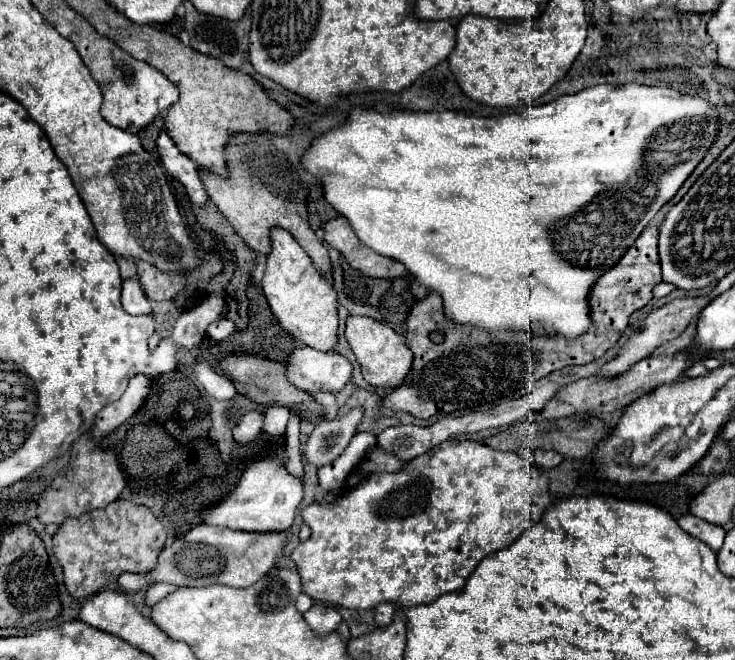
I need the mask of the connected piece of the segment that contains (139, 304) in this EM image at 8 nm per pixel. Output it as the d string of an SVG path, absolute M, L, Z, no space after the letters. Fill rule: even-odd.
M134 278L124 280L122 306L129 314L147 314L152 311L151 304L138 280L134 280Z

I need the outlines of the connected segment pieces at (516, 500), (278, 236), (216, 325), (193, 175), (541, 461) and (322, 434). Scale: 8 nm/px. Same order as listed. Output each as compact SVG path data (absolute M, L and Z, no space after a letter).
M450 440L446 444L440 444L438 448L428 452L426 456L420 456L420 458L408 462L398 472L372 474L370 478L362 480L358 484L358 488L346 490L334 502L328 502L328 504L314 502L314 504L306 506L302 510L302 518L310 526L312 536L306 542L296 546L296 550L292 552L292 560L296 562L298 572L302 576L302 592L318 602L328 602L328 604L336 604L336 606L352 608L352 610L360 610L360 608L368 610L380 602L394 602L400 606L430 604L432 600L436 600L442 594L460 590L464 586L464 582L468 580L468 576L472 574L472 570L478 566L478 562L484 556L514 544L530 526L534 526L542 518L544 510L550 506L550 502L552 502L552 498L548 494L548 478L536 466L532 466L530 462L520 458L516 452L498 452L490 446L486 446L482 442L474 442L474 440Z
M282 228L270 230L272 250L266 258L266 270L262 278L262 290L270 304L272 314L280 322L280 326L302 340L306 346L314 350L332 350L338 342L338 314L336 314L336 292L326 280L324 274L316 270L308 254L300 248L300 244Z
M220 318L218 322L212 322L212 324L208 326L208 330L210 330L210 336L214 336L216 340L226 340L236 328L234 328L234 322L232 322L232 320Z
M160 132L158 140L156 140L156 150L160 154L160 162L162 162L164 170L186 188L190 202L200 208L206 206L208 194L200 182L200 176L196 172L196 164L192 164L192 160L188 160L188 156L184 156L176 148L176 144L172 142L172 138L166 132Z
M536 450L534 452L534 464L540 468L540 470L550 470L554 466L558 466L562 462L562 456L554 450Z
M356 406L344 416L318 422L302 446L302 454L308 464L312 464L314 468L322 468L334 462L356 436L356 428L362 422L362 416L364 408Z

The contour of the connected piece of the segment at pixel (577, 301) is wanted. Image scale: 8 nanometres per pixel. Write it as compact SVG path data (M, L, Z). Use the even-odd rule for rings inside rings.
M642 84L624 86L592 86L578 94L560 96L554 102L528 106L521 112L504 114L498 118L468 116L458 110L432 110L432 112L378 112L374 108L352 108L348 120L312 140L308 150L302 154L300 164L306 172L322 182L324 200L344 216L356 236L374 252L398 260L426 290L440 294L444 304L444 318L456 324L472 324L486 328L486 332L496 330L532 330L538 336L552 332L562 338L576 338L588 332L592 326L588 294L592 284L618 264L622 254L638 240L640 232L648 226L654 214L678 192L682 182L696 168L700 158L706 154L716 138L716 112L708 100L692 98L672 88L654 88ZM578 220L614 220L604 232L590 228L588 224L578 224Z

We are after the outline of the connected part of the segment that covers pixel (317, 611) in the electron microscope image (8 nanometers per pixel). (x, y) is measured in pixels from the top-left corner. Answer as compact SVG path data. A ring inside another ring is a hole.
M314 604L304 614L304 620L308 622L308 626L312 628L312 632L316 636L328 636L328 634L336 632L338 624L342 622L342 616L328 604Z

